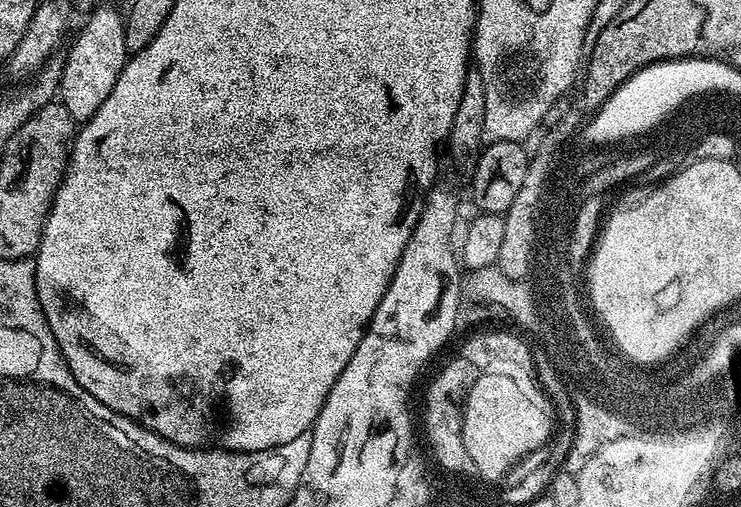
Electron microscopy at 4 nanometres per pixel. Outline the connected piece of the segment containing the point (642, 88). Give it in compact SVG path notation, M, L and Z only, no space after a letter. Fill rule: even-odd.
M681 58L679 60L662 60L659 64L650 64L640 72L635 72L621 88L613 94L599 110L595 124L588 128L593 140L612 140L619 136L627 136L628 133L640 132L648 128L664 108L672 108L680 96L688 96L688 92L696 92L696 88L708 88L708 84L716 84L716 68L712 68L712 58Z

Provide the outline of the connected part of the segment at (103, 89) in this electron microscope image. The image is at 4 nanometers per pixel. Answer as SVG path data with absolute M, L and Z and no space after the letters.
M116 8L91 9L92 17L84 24L84 29L72 44L68 56L63 57L64 68L60 72L59 103L66 106L74 122L83 122L96 113L98 106L106 102L106 94L114 90L118 74L122 74L130 55L124 37L125 17Z

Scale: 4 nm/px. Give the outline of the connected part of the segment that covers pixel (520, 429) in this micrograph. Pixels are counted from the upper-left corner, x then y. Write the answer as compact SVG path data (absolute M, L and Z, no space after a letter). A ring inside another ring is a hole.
M488 374L478 376L465 398L461 426L466 452L472 454L472 461L480 464L480 471L485 474L498 474L501 478L507 477L524 456L543 449L550 440L550 428L548 430L550 421L544 417L544 411L537 399L522 391L521 381L504 376L490 377Z

